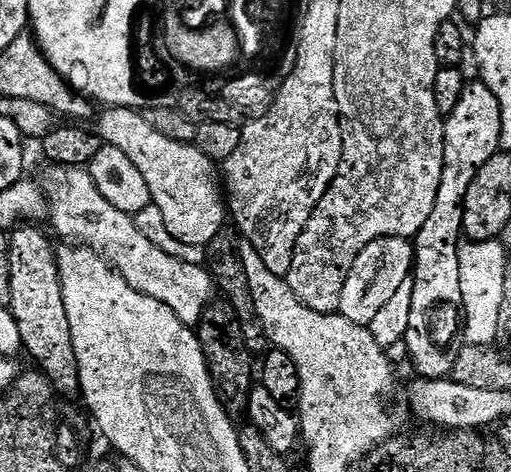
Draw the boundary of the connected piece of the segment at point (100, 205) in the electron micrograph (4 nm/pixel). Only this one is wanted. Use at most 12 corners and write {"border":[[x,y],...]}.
{"border":[[87,169],[44,186],[64,240],[103,256],[184,326],[212,305],[207,269],[151,243]]}

